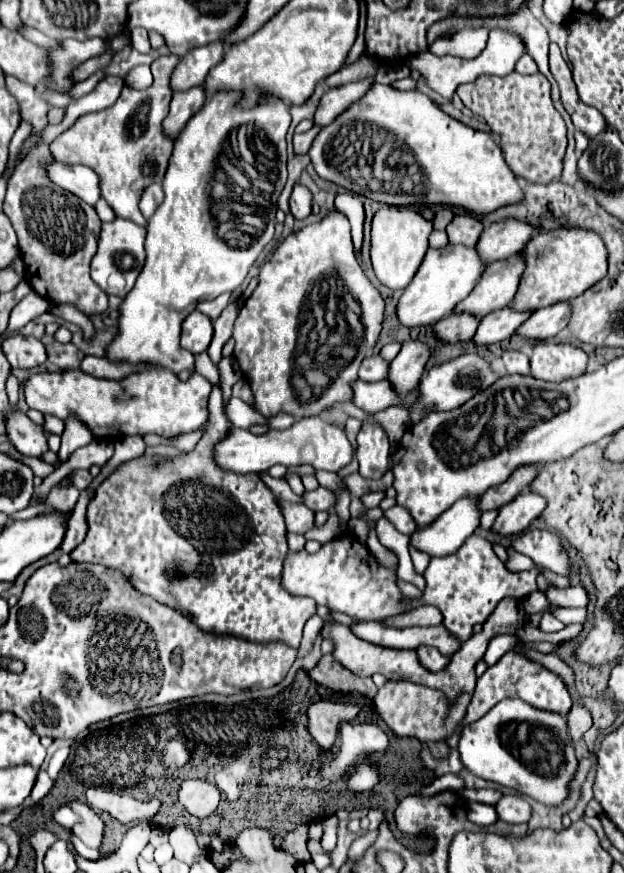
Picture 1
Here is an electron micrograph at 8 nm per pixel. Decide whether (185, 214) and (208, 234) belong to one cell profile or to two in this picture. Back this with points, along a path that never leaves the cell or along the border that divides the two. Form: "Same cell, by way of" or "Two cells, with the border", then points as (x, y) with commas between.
Same cell, by way of (207, 236)

